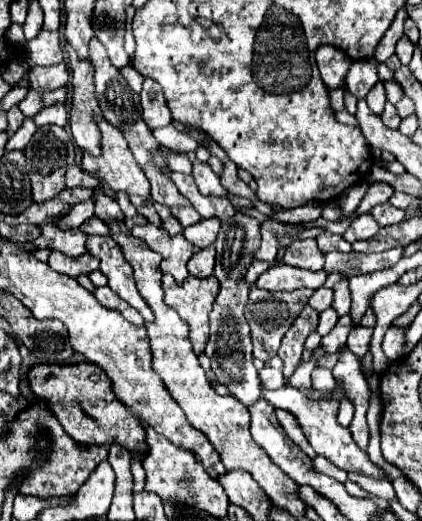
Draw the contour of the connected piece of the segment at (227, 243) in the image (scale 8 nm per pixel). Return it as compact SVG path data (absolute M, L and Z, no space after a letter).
M241 211L235 213L233 221L225 221L221 225L221 231L215 241L215 249L217 249L215 277L219 279L221 291L211 311L211 335L205 349L207 357L211 359L211 367L215 371L217 381L225 385L229 393L247 407L261 397L261 383L257 377L257 369L253 367L249 325L243 315L245 301L251 291L251 285L245 283L245 273L247 273L247 267L253 263L253 255L259 243L261 243L261 223Z

